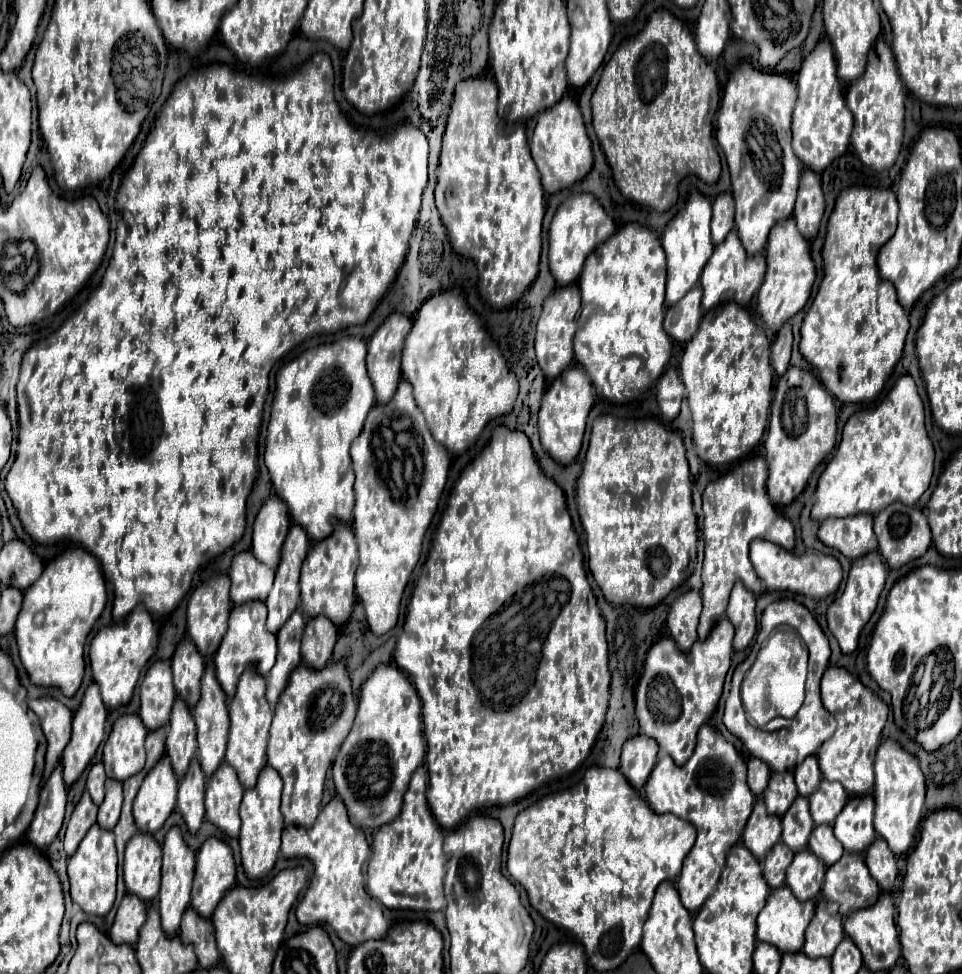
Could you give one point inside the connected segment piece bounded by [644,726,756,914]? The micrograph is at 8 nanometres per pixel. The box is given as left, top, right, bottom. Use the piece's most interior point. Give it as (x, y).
(718, 802)

